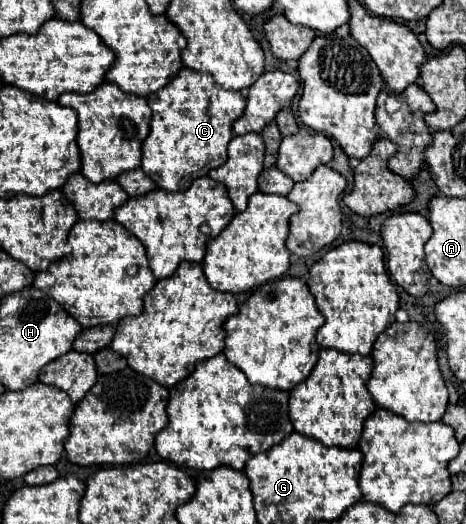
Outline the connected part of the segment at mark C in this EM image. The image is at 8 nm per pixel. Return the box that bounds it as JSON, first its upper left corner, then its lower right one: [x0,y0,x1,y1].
[140,68,246,192]

